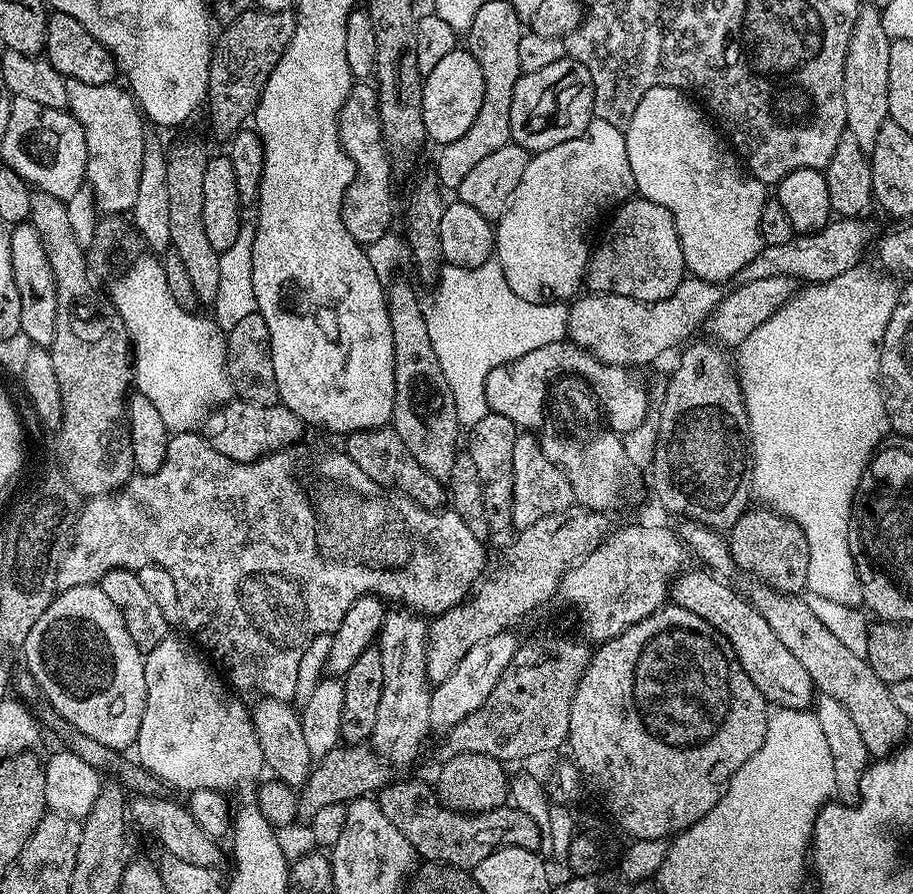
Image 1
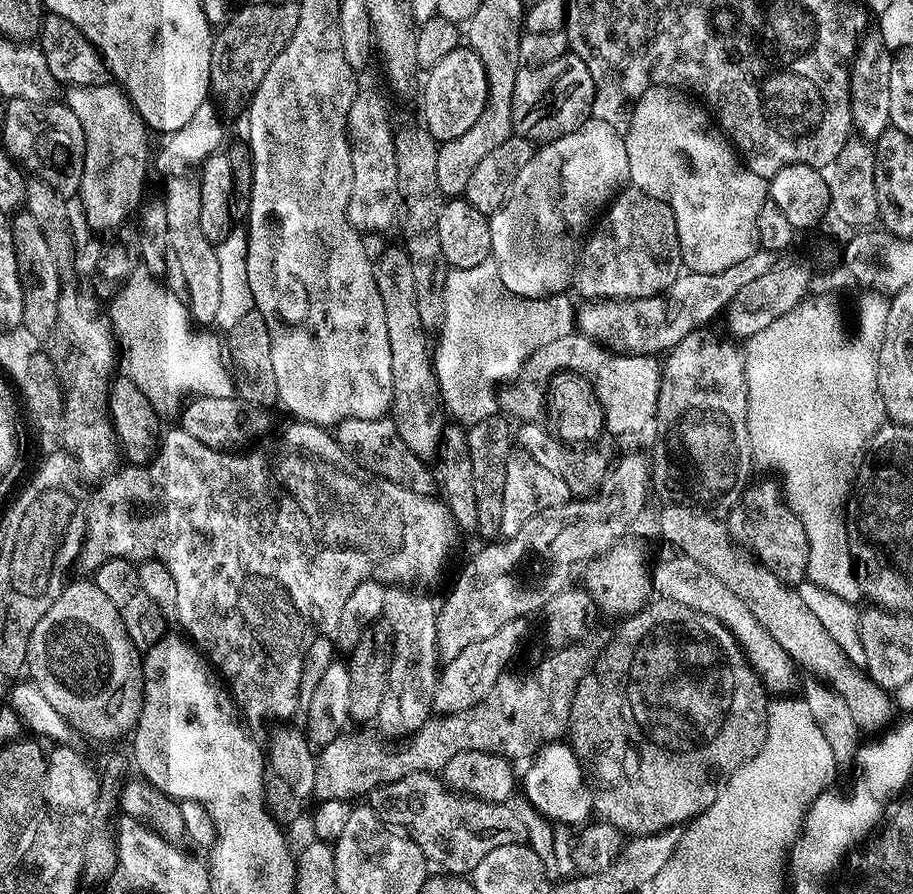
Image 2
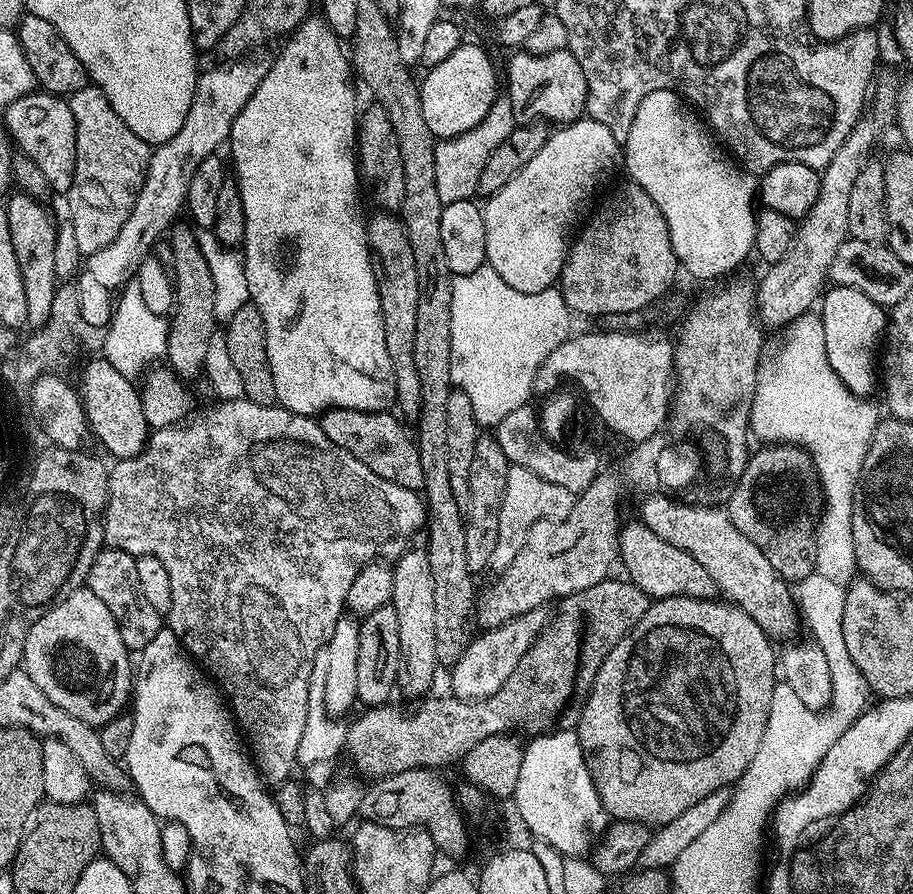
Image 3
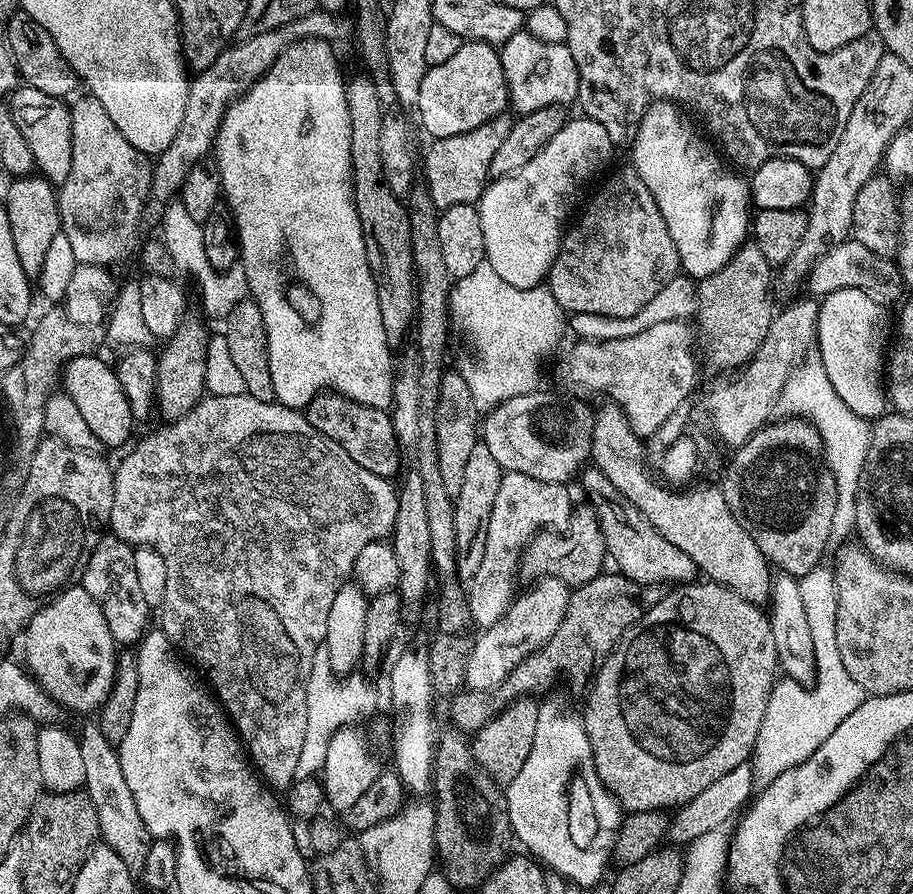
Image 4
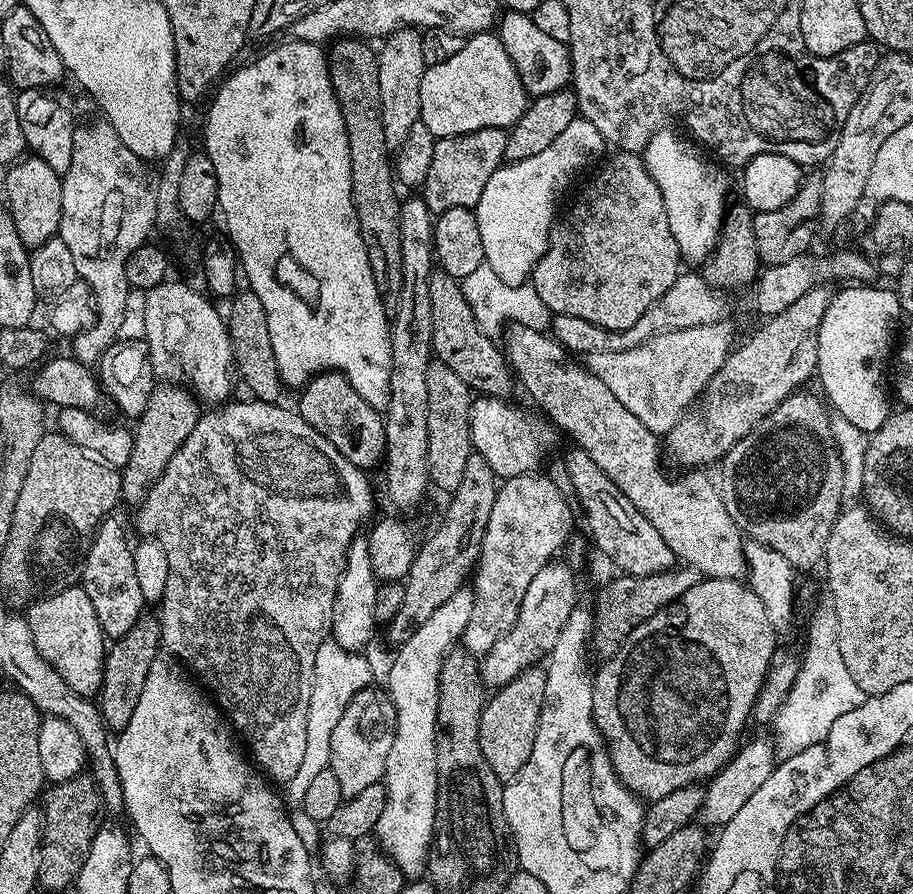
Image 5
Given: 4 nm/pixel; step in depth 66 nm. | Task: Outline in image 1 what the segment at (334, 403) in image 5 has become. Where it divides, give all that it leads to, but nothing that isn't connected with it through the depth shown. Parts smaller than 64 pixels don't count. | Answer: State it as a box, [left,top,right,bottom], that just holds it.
[342,426,446,510]

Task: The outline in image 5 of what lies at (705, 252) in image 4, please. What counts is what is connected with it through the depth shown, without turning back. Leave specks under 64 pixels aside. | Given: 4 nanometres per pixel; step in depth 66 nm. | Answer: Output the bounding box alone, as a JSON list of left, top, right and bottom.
[642,126,730,266]

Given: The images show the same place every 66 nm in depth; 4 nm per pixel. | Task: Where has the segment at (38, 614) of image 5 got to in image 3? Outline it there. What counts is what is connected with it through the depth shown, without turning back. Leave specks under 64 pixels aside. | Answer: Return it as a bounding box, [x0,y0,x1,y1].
[22,586,134,730]

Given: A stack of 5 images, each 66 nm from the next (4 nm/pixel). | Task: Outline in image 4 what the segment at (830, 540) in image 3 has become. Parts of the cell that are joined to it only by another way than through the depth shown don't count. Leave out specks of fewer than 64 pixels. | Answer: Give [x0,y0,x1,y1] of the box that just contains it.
[775,354,872,537]

